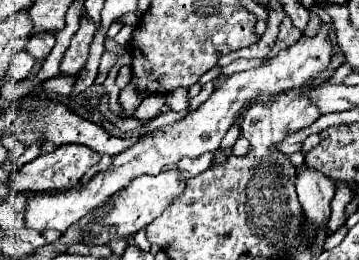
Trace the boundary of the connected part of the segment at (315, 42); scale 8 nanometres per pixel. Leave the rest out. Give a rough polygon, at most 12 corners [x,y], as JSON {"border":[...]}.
{"border":[[322,23],[208,101],[146,133],[106,171],[30,195],[26,229],[64,233],[140,175],[216,151],[240,109],[328,67]]}

